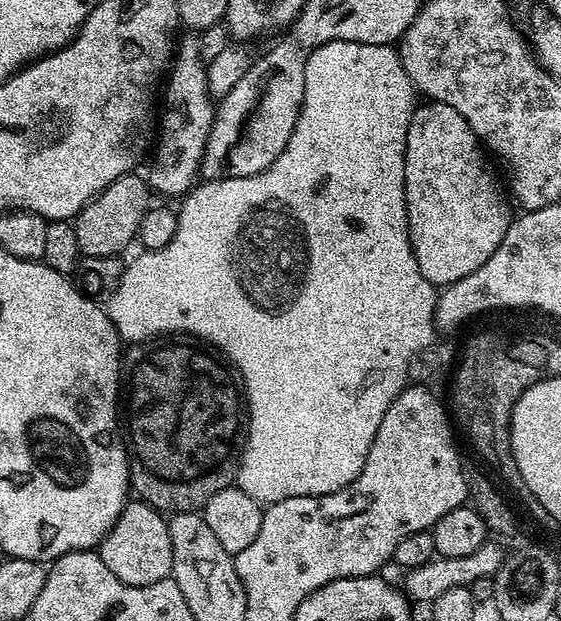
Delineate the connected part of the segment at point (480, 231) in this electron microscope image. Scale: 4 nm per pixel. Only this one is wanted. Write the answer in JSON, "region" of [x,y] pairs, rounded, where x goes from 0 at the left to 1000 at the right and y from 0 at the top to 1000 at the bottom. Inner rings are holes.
{"region":[[[766,161],[742,169],[722,225],[722,335],[725,337],[725,366],[733,382],[733,398],[736,399],[736,412],[743,419],[743,432],[750,438],[750,444],[768,454],[770,462],[804,461],[815,451],[850,438],[850,432],[857,432],[857,425],[865,425],[865,419],[872,419],[872,412],[879,412],[879,406],[886,406],[886,393],[893,393],[893,386],[900,386],[900,374],[911,366],[914,343],[911,345],[909,335],[904,333],[906,314],[900,311],[898,301],[897,306],[889,301],[881,277],[868,269],[866,253],[870,254],[870,250],[865,246],[854,221],[840,211],[829,187],[822,187],[822,180],[815,180],[815,174]]]}

